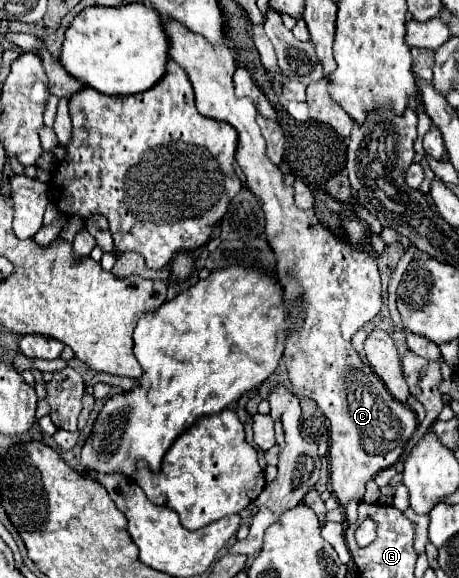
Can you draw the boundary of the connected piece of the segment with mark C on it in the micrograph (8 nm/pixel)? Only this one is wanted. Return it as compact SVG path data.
M161 16L163 30L169 38L169 58L175 60L189 76L193 90L195 90L195 102L197 110L211 120L225 120L229 122L237 134L239 134L239 146L237 146L237 162L241 170L247 176L247 188L261 198L263 212L265 212L265 234L271 244L271 248L277 254L277 276L283 282L285 288L285 304L297 306L301 304L301 316L297 308L291 312L291 322L287 322L287 340L285 340L285 366L289 372L289 380L293 386L293 392L301 398L307 396L317 402L319 410L329 420L331 430L331 444L329 444L329 462L331 462L331 488L335 490L337 502L341 508L347 508L349 500L363 500L365 484L381 470L393 466L407 440L413 436L417 428L417 418L409 410L409 406L401 404L391 396L391 392L385 388L381 378L371 370L371 366L359 358L359 354L351 346L351 336L365 326L365 322L371 322L379 316L383 298L381 298L381 280L377 270L377 258L367 252L359 250L345 240L335 238L313 212L301 212L293 204L293 188L287 188L283 184L281 172L277 166L267 158L265 154L265 140L261 136L261 130L255 122L257 110L253 108L253 102L247 98L235 98L233 94L233 82L231 76L235 72L235 60L227 46L211 46L203 36L197 36L189 32L183 24L177 24L175 20L167 20L167 16Z

